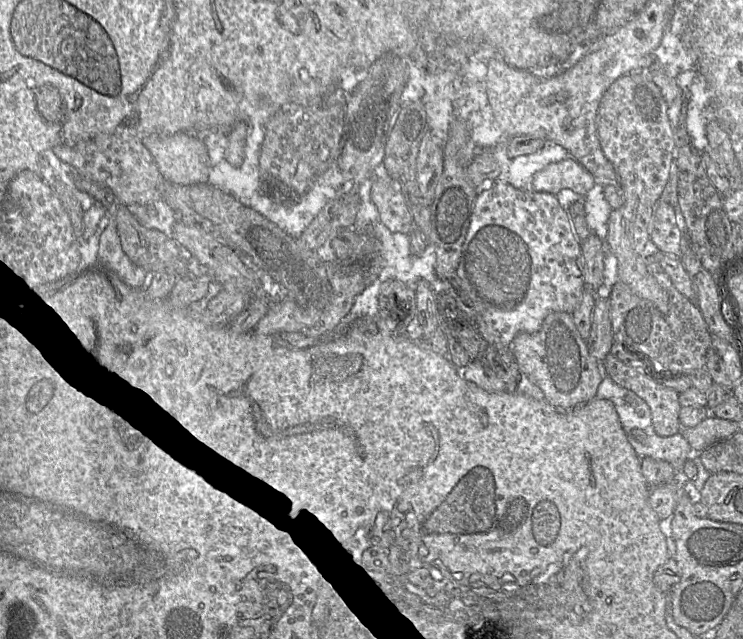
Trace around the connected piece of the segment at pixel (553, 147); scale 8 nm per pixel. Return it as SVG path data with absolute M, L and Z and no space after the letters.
M548 140L537 152L507 160L497 179L504 180L521 191L533 191L534 175L550 163L572 158L570 153L557 143Z

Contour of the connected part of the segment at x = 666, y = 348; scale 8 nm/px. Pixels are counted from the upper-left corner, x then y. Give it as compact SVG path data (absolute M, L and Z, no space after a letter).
M656 255L645 258L649 272L667 291L670 299L668 313L661 313L652 303L638 297L628 285L617 281L610 292L610 317L613 343L623 344L628 350L651 362L660 361L659 374L687 374L706 365L706 355L712 335L695 301L689 300L673 285Z

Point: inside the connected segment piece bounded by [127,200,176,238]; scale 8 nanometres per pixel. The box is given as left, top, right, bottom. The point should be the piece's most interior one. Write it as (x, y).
(157, 215)

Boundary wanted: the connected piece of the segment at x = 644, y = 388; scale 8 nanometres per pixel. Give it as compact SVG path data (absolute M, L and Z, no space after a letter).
M609 353L603 360L603 366L606 375L610 376L616 384L633 391L646 401L651 410L654 429L659 436L669 437L681 431L680 411L682 406L677 391L659 382L657 375L648 372L646 367L625 364L612 353Z

